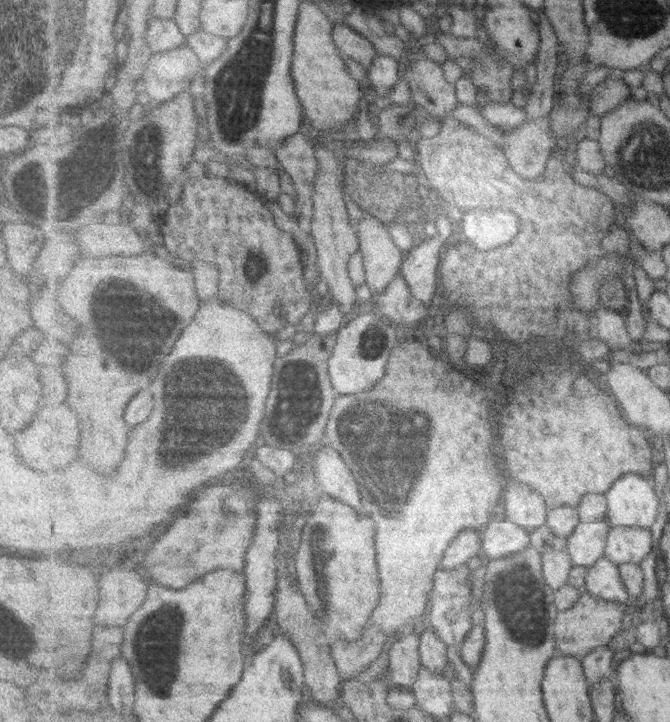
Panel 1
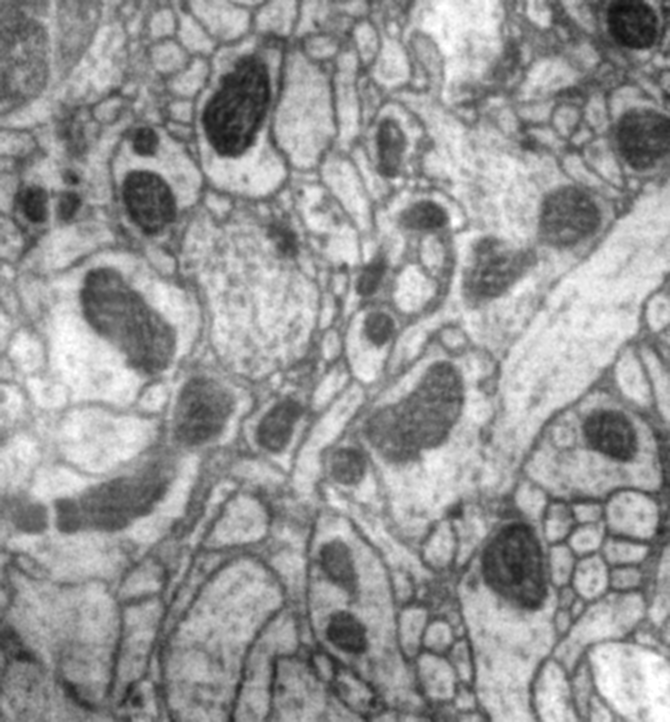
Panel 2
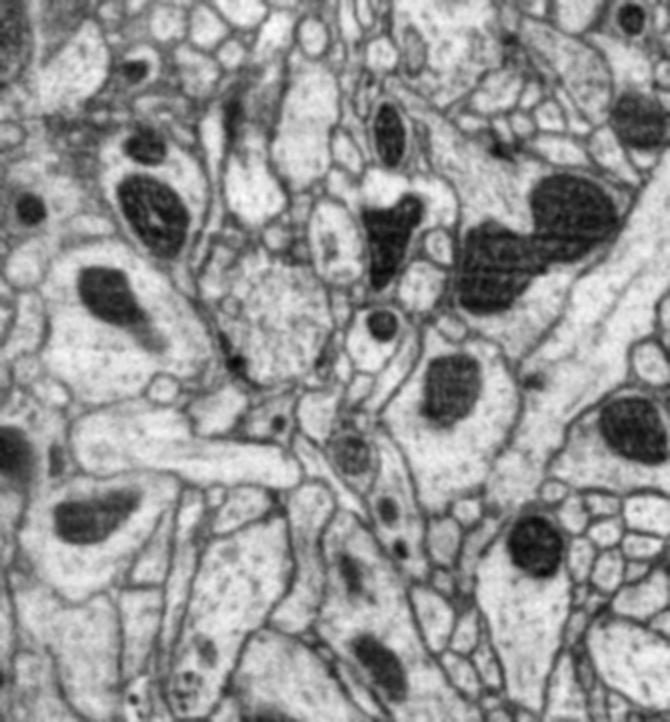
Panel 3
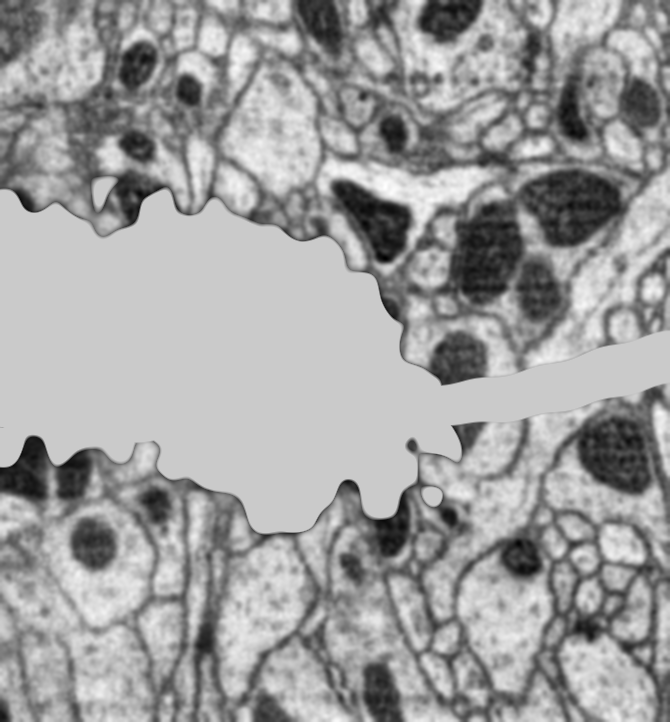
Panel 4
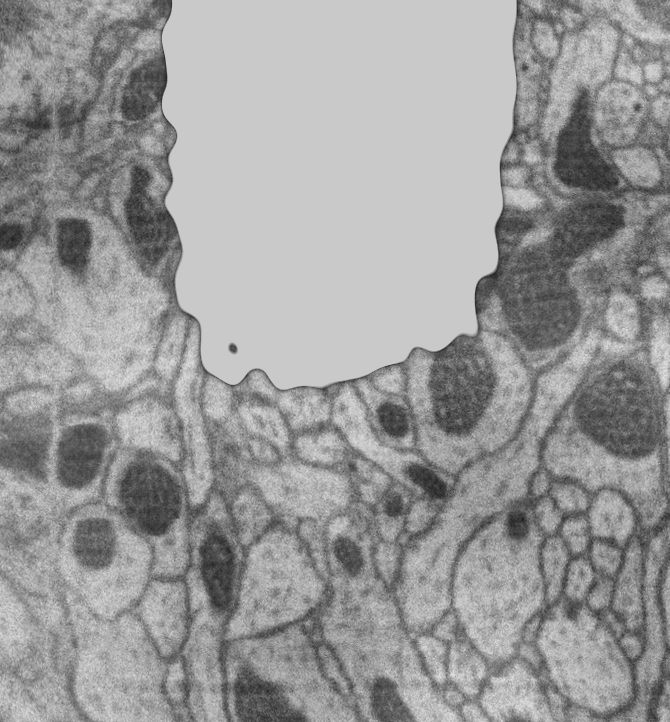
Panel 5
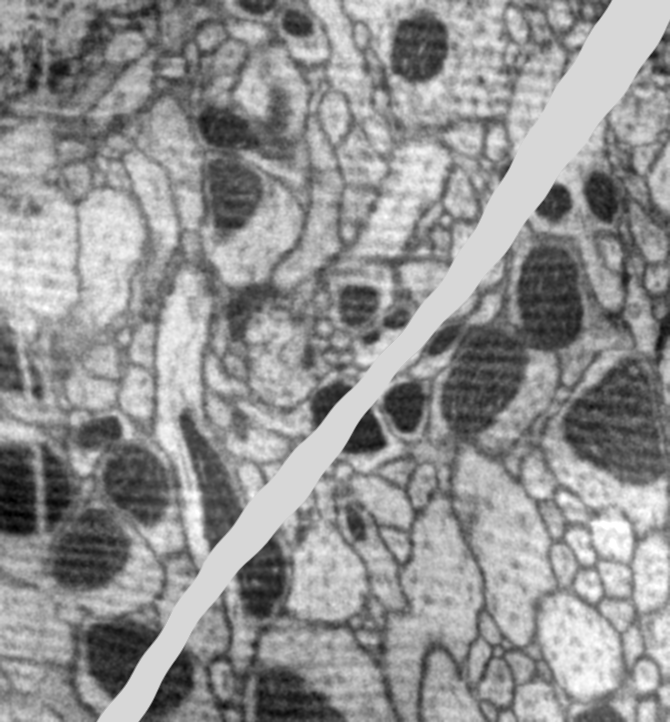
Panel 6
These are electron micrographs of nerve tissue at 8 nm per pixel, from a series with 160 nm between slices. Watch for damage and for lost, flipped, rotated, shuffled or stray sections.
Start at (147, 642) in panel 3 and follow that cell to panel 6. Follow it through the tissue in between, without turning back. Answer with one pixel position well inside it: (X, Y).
(206, 631)

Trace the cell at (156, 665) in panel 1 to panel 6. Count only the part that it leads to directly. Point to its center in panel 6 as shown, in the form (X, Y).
(331, 581)

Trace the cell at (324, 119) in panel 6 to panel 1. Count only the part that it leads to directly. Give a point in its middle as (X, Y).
(382, 256)

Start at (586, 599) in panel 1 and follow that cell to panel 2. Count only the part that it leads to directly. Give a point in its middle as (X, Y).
(615, 618)

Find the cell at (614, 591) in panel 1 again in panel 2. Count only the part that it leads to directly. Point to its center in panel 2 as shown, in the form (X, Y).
(592, 581)

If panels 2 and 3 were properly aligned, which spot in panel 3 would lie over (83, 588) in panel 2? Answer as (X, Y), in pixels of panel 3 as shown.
(75, 591)

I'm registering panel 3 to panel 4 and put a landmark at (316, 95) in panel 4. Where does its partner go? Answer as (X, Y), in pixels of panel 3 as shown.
(327, 95)

